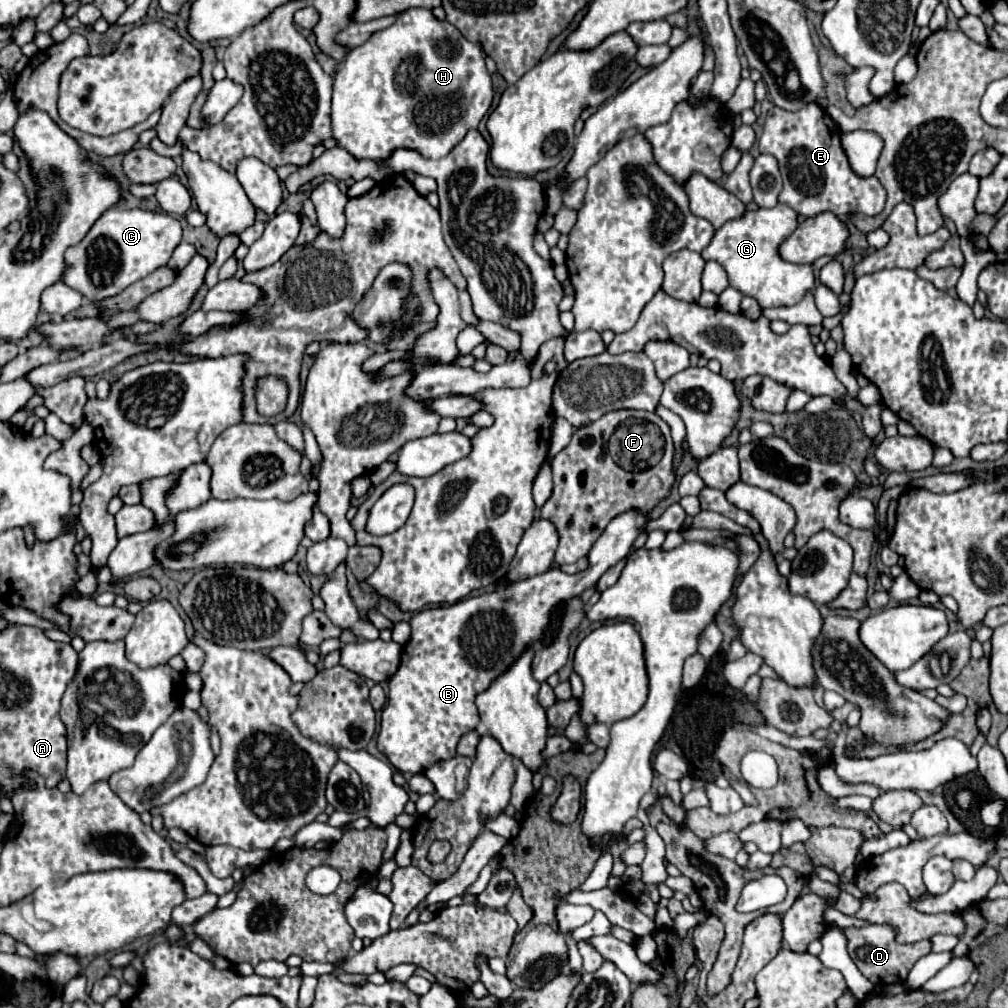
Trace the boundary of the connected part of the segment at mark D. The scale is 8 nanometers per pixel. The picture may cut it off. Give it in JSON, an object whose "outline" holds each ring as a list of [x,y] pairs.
{"outline":[[[891,925],[849,927],[849,929],[845,929],[845,933],[849,937],[849,955],[851,955],[853,963],[873,985],[905,983],[915,961],[931,951],[931,939],[921,939],[917,943],[899,943],[897,929]]]}

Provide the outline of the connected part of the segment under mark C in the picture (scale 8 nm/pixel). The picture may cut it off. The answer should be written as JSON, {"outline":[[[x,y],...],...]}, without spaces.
{"outline":[[[111,207],[95,221],[83,241],[65,251],[67,269],[61,281],[79,291],[87,301],[97,303],[119,295],[135,281],[147,277],[159,267],[165,267],[179,243],[181,225],[175,217],[145,209]]]}

